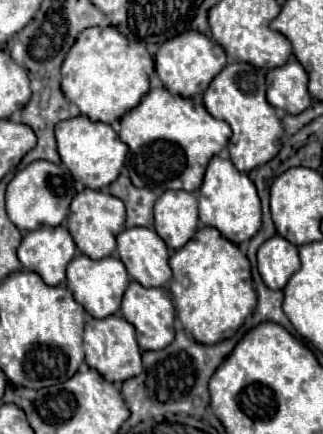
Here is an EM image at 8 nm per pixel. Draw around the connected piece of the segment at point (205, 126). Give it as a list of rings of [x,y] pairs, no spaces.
[[[151,88],[141,104],[121,118],[119,136],[129,146],[125,166],[137,188],[151,188],[157,194],[165,190],[195,192],[211,156],[227,146],[231,128],[227,122],[213,118],[203,104],[173,96],[165,88]]]

